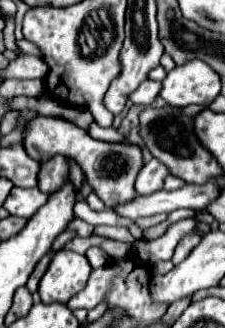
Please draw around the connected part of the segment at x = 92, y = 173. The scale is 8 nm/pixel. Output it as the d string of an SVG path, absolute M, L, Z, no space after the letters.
M36 116L24 132L24 148L28 156L38 162L46 162L48 158L54 158L54 154L74 160L82 168L84 178L90 184L92 192L96 192L96 196L106 204L106 208L132 202L136 196L140 196L134 188L134 182L144 166L144 160L142 160L142 148L136 144L94 140L74 122L68 122L62 118Z

